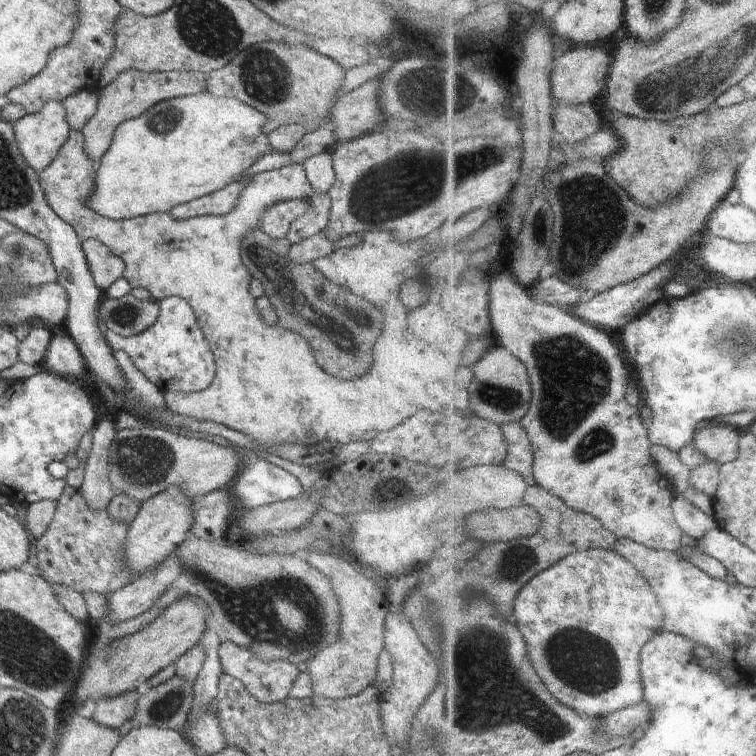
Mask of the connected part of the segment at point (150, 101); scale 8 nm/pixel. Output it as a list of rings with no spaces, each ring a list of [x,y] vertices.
[[[138,69],[119,72],[105,87],[98,90],[96,114],[82,130],[84,150],[96,166],[108,152],[116,128],[124,121],[135,119],[159,102],[195,95],[207,90],[208,73],[200,71],[162,71],[145,73]]]

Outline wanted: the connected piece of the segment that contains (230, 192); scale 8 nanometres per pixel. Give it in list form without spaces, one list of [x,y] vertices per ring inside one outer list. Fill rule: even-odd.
[[[244,175],[243,179],[237,178],[234,182],[212,194],[194,199],[186,204],[172,208],[169,213],[178,220],[214,215],[217,217],[232,212],[239,203],[239,198],[244,188],[251,183],[252,178]]]

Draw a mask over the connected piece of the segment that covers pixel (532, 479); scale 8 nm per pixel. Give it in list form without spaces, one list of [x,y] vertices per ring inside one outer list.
[[[522,422],[510,423],[506,426],[506,436],[512,444],[512,456],[508,456],[506,466],[523,474],[530,487],[538,485],[535,475],[535,450],[526,427],[522,426]]]

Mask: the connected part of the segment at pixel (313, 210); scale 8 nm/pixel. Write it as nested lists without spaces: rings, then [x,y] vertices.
[[[328,193],[313,195],[308,199],[307,211],[296,219],[287,232],[292,245],[302,242],[305,238],[322,234],[329,221],[331,198]]]

